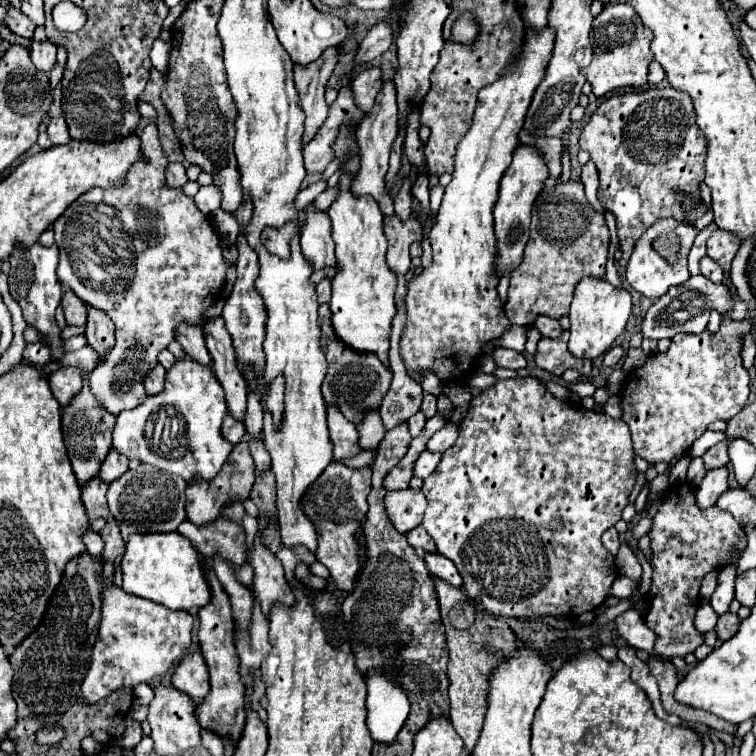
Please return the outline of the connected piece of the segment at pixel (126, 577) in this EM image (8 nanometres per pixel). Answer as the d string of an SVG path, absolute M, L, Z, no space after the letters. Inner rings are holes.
M135 533L127 541L127 549L121 561L123 591L137 595L167 609L189 611L203 607L211 599L209 585L203 577L201 553L179 533Z

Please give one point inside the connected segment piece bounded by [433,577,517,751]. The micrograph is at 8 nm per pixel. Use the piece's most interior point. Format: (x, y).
(473, 653)

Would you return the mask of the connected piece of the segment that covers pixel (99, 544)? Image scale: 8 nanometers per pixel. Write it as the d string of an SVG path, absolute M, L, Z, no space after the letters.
M89 529L83 535L83 541L87 545L87 553L93 555L93 557L97 557L97 559L101 559L101 563L105 563L105 557L103 557L103 539L99 537L99 533L95 533L95 531Z

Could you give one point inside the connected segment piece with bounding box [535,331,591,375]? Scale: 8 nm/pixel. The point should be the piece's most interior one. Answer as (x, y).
(552, 355)

